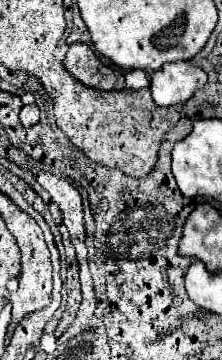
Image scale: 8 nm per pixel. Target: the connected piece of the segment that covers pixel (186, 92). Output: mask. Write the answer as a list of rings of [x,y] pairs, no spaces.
[[[166,63],[160,71],[152,75],[150,91],[156,101],[156,105],[178,105],[188,101],[196,89],[200,89],[206,83],[206,73],[188,63]]]

